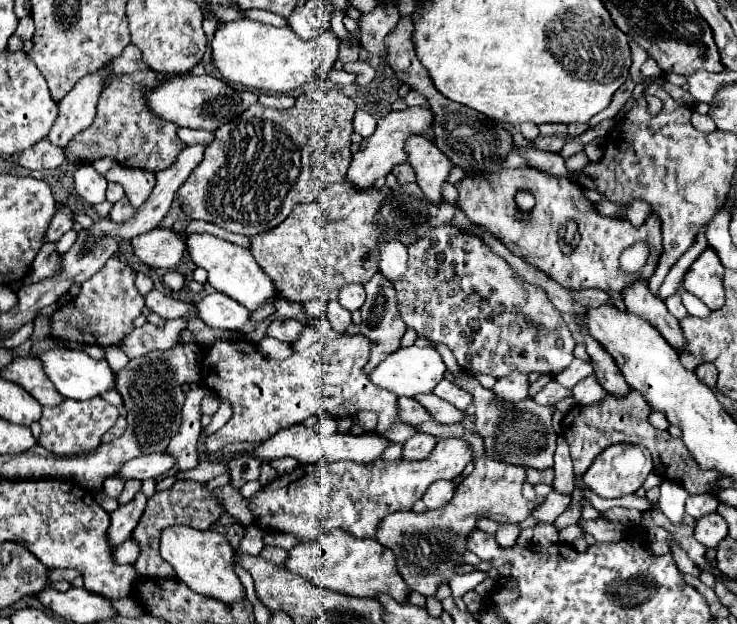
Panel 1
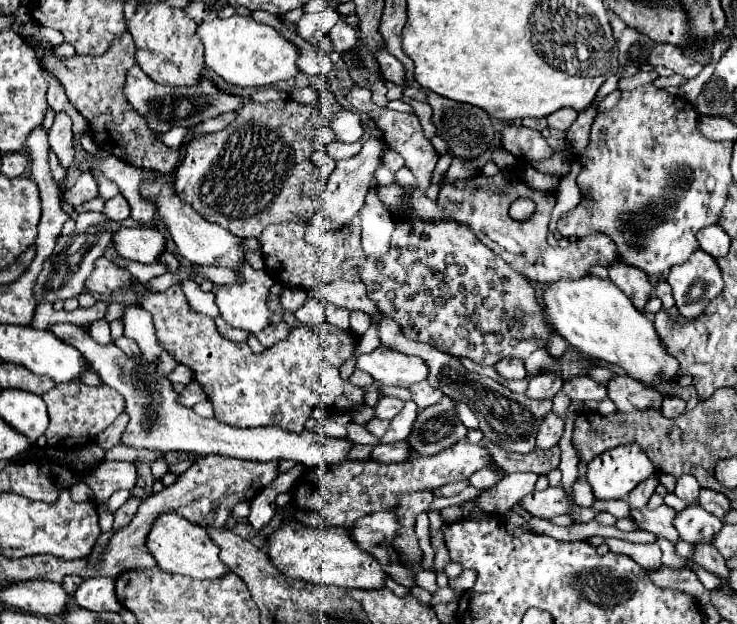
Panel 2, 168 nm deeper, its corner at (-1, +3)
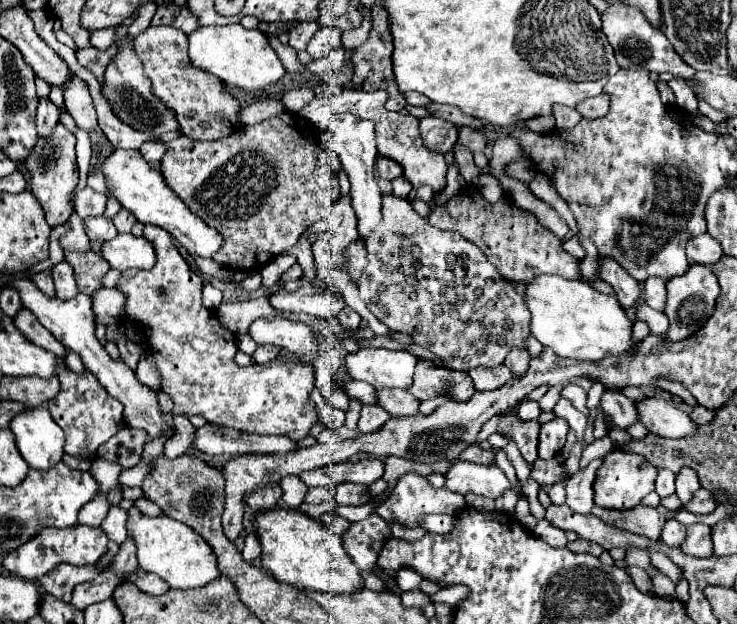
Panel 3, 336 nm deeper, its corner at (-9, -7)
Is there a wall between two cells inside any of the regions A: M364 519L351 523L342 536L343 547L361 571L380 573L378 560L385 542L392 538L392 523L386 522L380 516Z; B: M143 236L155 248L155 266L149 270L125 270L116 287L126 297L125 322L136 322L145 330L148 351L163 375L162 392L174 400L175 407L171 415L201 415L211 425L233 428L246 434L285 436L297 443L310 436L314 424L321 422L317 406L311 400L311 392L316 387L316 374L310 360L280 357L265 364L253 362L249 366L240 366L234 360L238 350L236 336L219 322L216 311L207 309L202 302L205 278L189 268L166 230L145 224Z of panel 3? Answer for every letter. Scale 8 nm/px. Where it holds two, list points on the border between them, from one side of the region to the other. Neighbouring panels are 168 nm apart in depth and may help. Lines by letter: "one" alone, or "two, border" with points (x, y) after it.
A: one
B: one

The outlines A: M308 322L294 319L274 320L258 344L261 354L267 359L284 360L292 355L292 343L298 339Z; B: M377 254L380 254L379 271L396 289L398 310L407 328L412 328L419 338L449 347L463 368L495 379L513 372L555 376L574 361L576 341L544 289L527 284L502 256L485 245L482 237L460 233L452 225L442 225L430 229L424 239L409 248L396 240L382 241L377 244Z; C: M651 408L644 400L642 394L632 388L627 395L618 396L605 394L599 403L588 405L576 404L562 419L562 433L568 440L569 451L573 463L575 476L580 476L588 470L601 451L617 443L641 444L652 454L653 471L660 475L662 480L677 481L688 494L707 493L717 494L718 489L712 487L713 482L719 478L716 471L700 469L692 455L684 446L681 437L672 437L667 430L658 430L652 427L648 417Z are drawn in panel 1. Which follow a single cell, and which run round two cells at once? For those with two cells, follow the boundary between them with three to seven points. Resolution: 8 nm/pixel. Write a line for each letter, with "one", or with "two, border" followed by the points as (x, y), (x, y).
A: two, border (265, 336), (279, 338), (291, 344)
B: two, border (409, 248), (407, 269), (401, 278), (392, 282)
C: one

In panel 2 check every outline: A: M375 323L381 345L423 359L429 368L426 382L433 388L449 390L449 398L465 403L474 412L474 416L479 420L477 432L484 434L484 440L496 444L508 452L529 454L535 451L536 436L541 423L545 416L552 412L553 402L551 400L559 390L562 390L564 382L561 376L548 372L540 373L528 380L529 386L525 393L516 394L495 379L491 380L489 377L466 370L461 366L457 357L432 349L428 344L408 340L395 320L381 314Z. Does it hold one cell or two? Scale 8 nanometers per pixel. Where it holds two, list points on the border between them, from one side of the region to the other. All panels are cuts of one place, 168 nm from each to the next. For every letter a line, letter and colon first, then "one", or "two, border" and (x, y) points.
A: two, border (523, 393), (528, 397), (548, 398), (550, 400)

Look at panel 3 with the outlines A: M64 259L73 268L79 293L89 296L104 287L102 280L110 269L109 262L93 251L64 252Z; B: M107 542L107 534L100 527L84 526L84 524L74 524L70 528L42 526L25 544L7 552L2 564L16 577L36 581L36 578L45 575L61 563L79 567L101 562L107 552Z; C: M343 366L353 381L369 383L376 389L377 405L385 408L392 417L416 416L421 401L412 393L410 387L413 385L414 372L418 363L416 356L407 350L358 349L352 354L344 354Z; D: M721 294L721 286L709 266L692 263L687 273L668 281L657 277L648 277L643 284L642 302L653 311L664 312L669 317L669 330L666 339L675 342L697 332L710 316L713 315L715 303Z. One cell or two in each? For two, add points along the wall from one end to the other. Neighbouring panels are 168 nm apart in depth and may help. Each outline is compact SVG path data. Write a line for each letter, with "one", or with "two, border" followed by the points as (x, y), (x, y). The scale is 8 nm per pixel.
A: one
B: one
C: two, border (409, 389), (383, 388), (377, 391)
D: two, border (666, 281), (667, 297), (664, 311)

